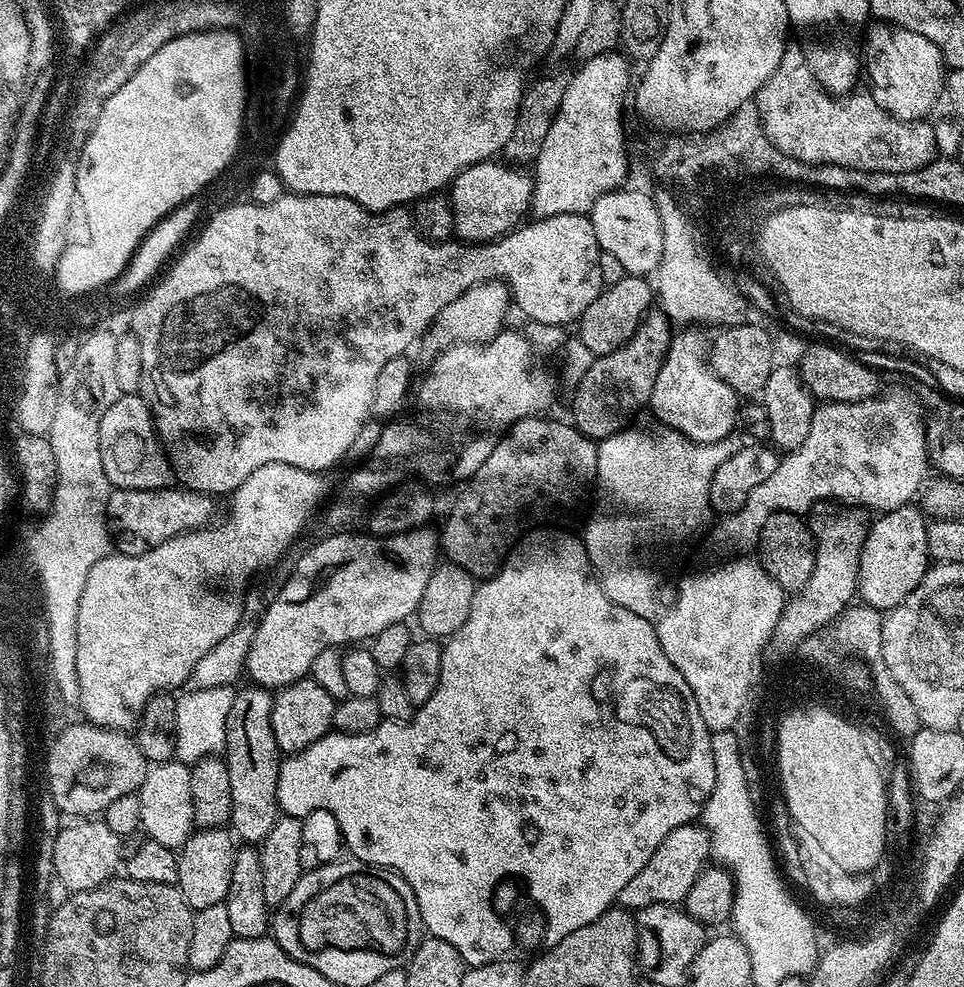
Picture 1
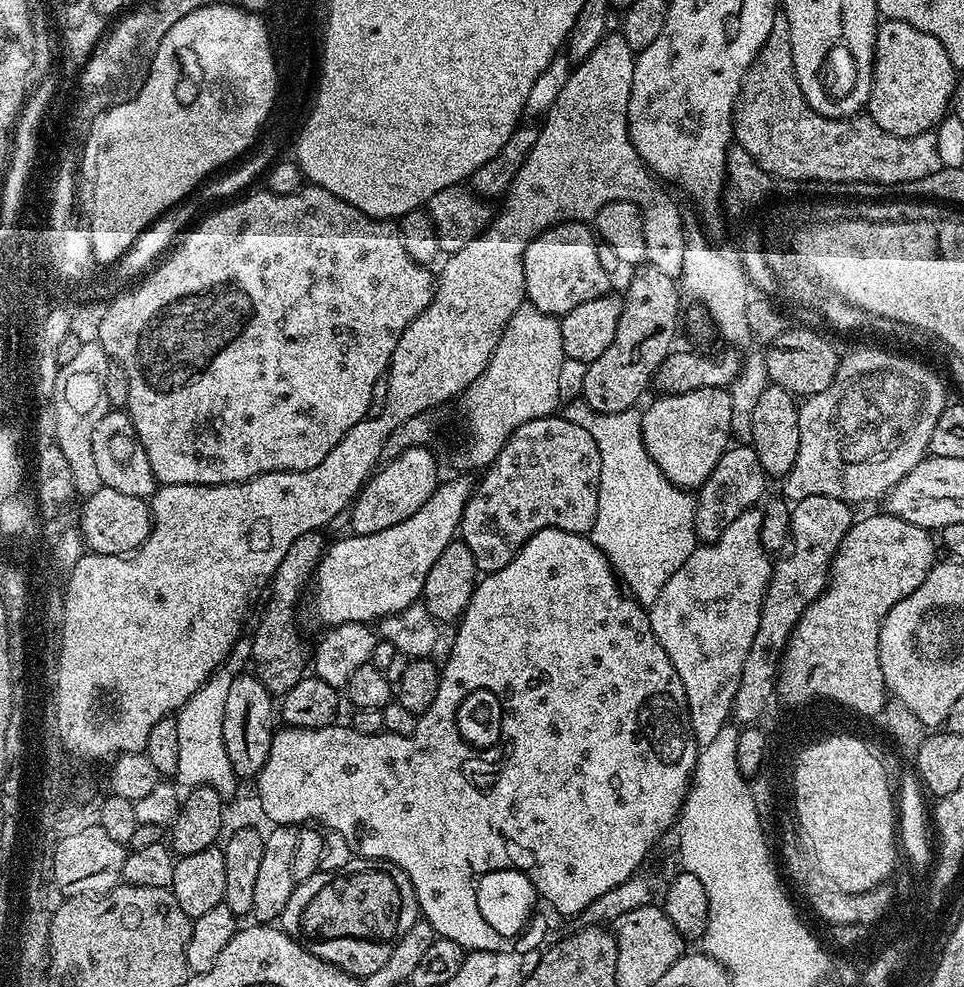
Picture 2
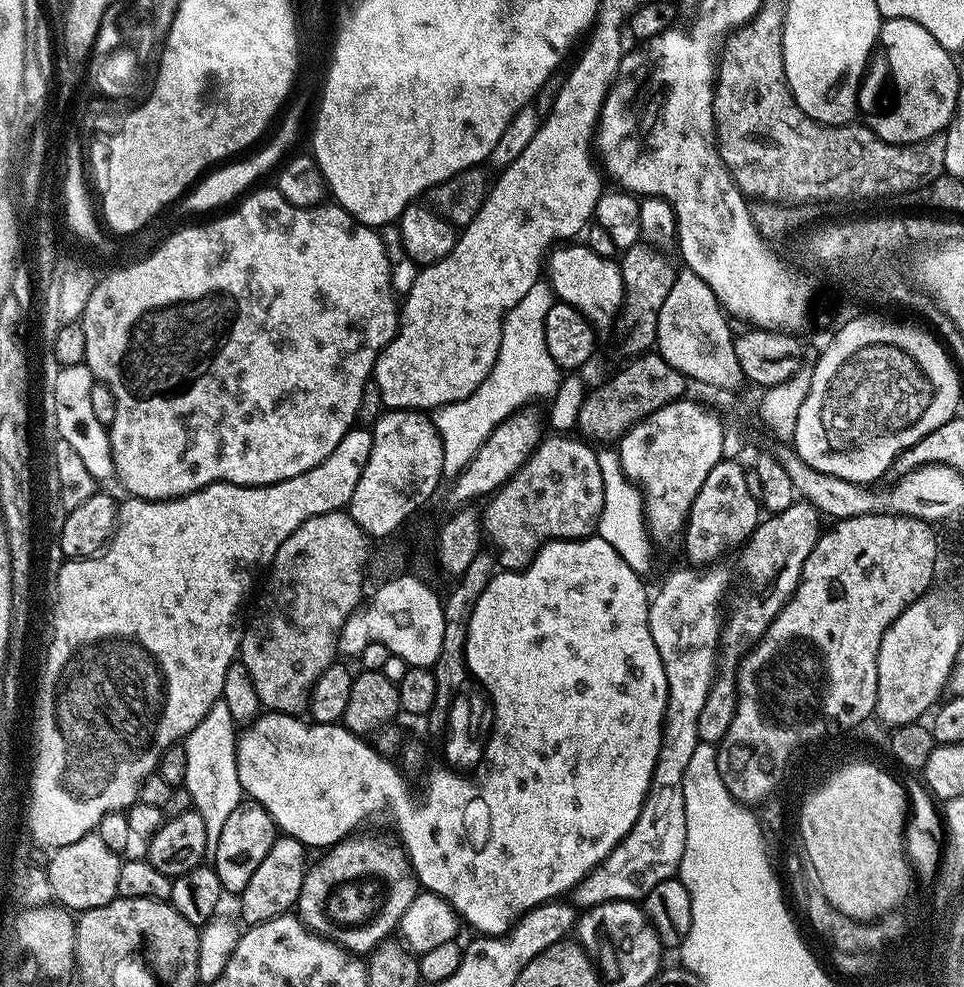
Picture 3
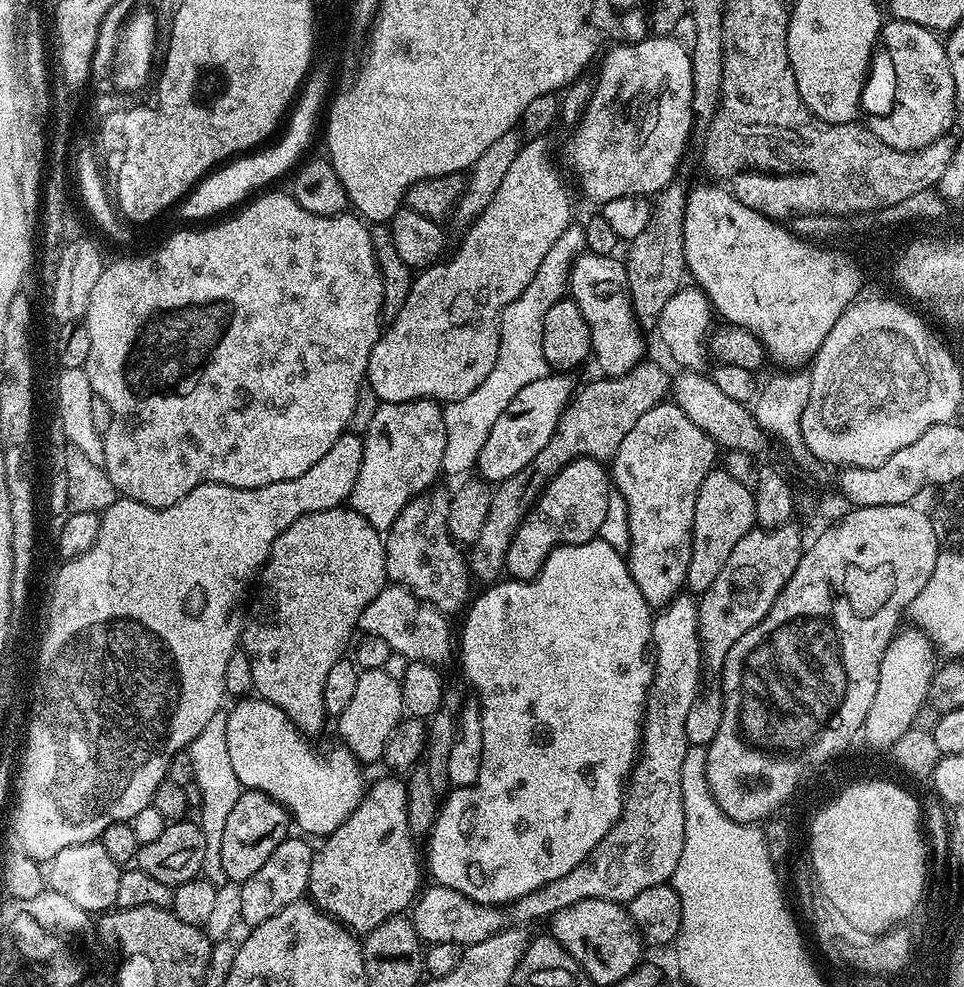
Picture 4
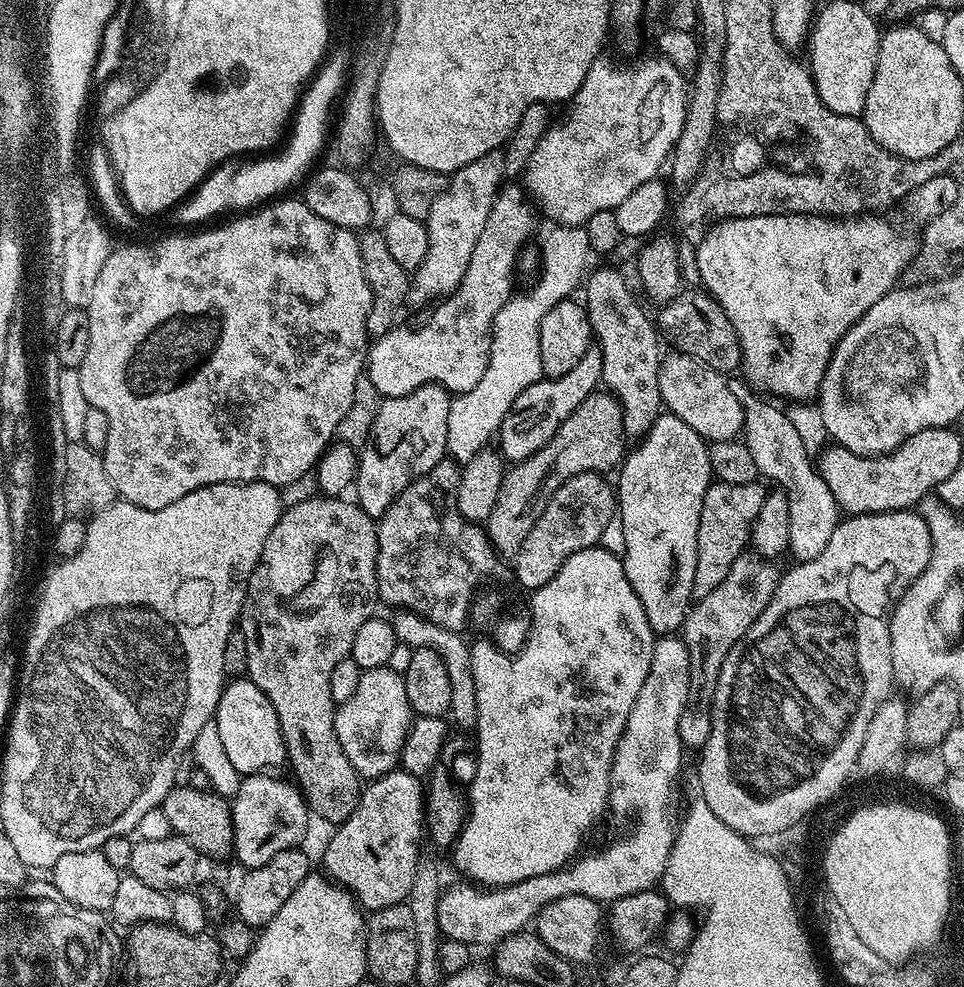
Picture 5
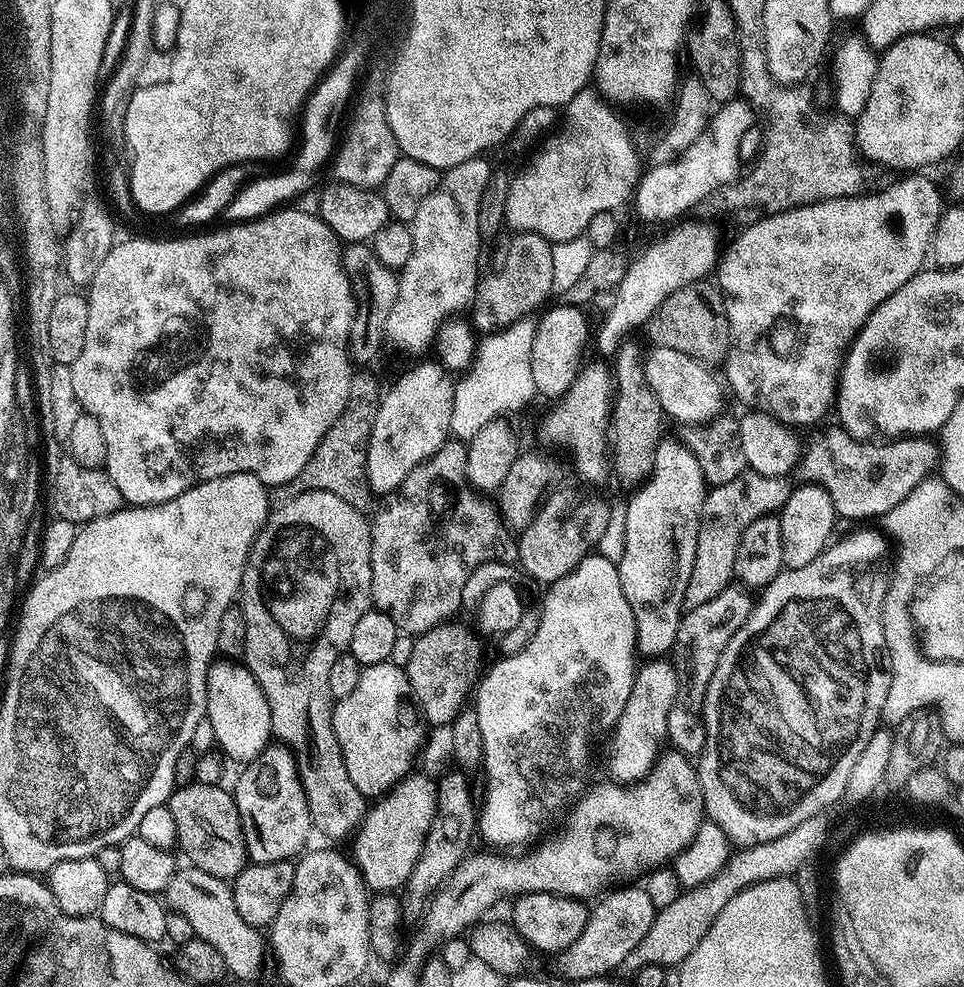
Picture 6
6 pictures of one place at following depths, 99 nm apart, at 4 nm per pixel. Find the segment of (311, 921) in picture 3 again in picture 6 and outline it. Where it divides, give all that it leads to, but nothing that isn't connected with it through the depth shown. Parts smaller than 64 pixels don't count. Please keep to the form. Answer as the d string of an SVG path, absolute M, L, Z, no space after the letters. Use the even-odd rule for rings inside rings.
M409 774L369 807L364 822L355 835L354 863L373 893L403 889L422 854L430 822L436 817L436 780L423 774Z

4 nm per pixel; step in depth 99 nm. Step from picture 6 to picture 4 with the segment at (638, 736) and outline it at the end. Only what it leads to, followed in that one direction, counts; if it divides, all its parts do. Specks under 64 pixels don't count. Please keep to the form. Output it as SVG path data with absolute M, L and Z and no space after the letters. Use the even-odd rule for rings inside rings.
M691 595L677 596L653 619L652 646L652 690L644 709L640 755L626 784L620 820L594 849L590 859L576 864L574 870L562 874L562 878L526 894L511 905L510 912L516 919L513 921L521 925L551 918L566 906L574 906L583 900L630 901L642 894L642 890L650 890L650 886L669 883L678 866L678 858L682 858L682 758L686 758L690 746L686 738L686 716L690 714L690 706L694 706L702 675L698 604ZM436 884L419 895L410 912L414 930L420 935L425 945L431 946L442 942L455 944L477 944L486 938L496 935L505 927L506 921L499 907L491 904L479 904L466 898L458 890L450 890L446 886Z

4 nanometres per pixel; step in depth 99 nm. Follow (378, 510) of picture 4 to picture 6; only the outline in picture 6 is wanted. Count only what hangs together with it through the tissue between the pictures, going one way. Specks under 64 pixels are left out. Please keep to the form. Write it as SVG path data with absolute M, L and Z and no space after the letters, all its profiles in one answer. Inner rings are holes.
M439 362L433 364L416 364L409 372L404 372L392 385L387 385L381 395L378 414L374 418L374 426L370 430L366 470L373 493L387 494L393 492L401 482L422 461L428 460L450 438L450 414L454 410L454 376L449 369Z

